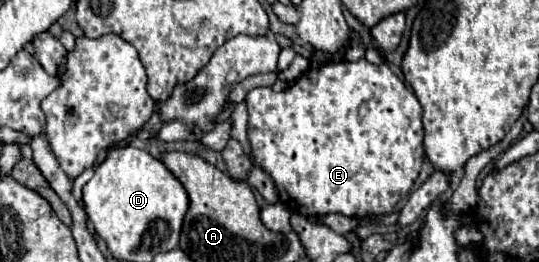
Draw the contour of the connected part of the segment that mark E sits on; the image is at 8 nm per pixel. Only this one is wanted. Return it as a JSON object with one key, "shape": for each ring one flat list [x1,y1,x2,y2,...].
{"shape":[[359,59,357,63,349,63,349,61,327,63,327,65,305,71,291,87,287,87,283,91,273,91,271,87,251,89,245,97,245,103,247,103,247,111,249,111,247,139,251,143,251,161,253,161,253,165,261,167,265,173,269,173,273,177,279,199,283,205,287,205,287,209,291,209,291,213,299,213,305,217,323,217,329,213,339,213,345,217,385,215,385,213,391,213,395,209,395,205,409,193,415,179,419,177,419,171,423,165,423,147,421,147,421,141,423,141,423,125,421,125,423,109,421,109,415,93,411,89,407,89,407,85,385,63,373,65,367,59]]}

